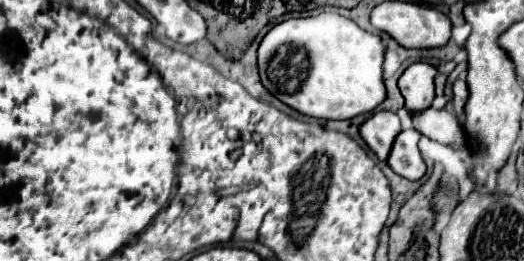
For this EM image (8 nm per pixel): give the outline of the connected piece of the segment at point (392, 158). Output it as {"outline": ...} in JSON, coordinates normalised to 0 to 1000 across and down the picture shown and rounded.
{"outline":[[[769,494],[758,517],[758,540],[750,548],[746,594],[742,594],[742,640],[758,655],[765,678],[796,693],[815,663],[815,632],[800,579],[800,510],[792,494]]]}

